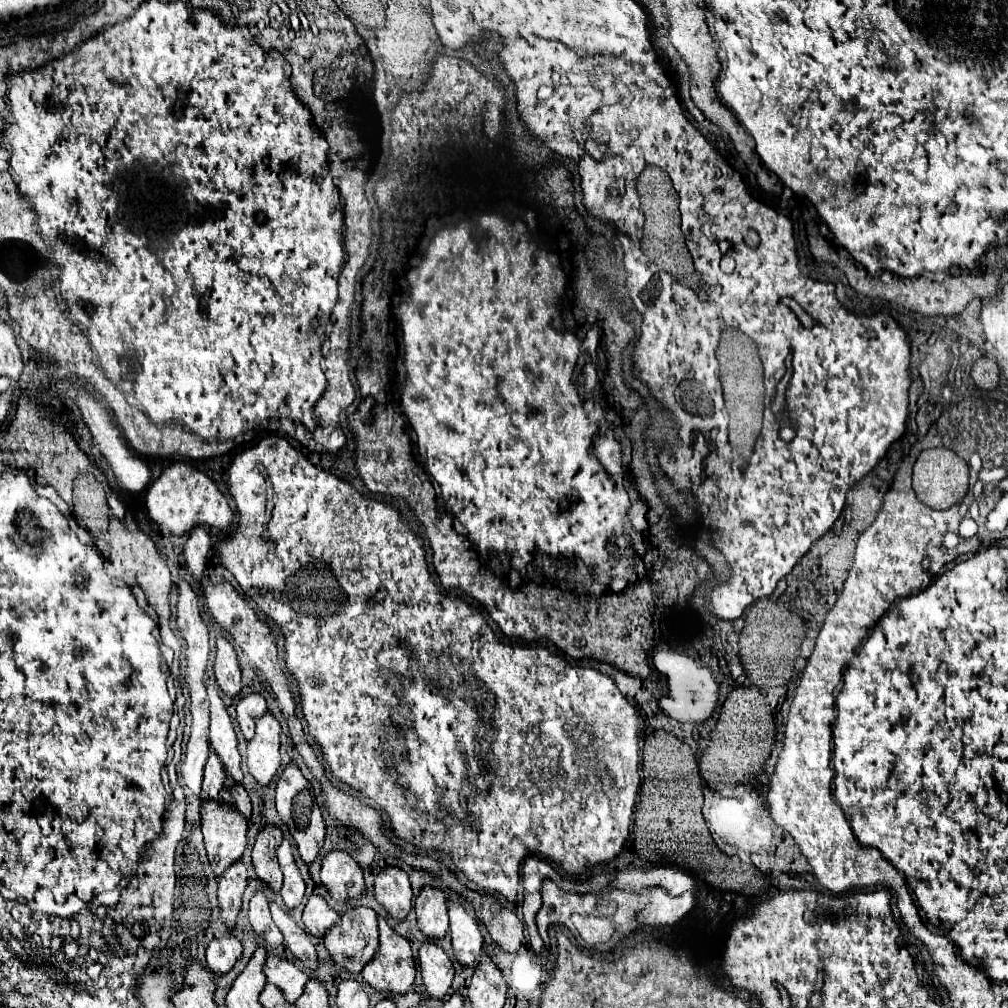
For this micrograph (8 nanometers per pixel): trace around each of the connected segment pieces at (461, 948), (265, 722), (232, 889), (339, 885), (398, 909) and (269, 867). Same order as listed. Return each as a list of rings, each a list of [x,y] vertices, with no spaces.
[[[451,899],[449,919],[451,919],[449,933],[451,933],[455,959],[463,965],[475,965],[481,955],[481,945],[483,945],[483,937],[481,937],[475,917],[459,901]]]
[[[269,711],[255,721],[255,737],[247,747],[247,765],[261,785],[269,785],[279,769],[279,735],[281,725]]]
[[[235,861],[219,877],[219,907],[227,927],[233,927],[241,909],[241,897],[247,887],[247,867],[243,861]]]
[[[333,849],[321,865],[321,883],[335,899],[351,899],[365,891],[363,869],[347,851]]]
[[[399,867],[381,869],[375,879],[375,899],[389,911],[391,917],[407,917],[413,901],[409,875]]]
[[[267,825],[253,845],[253,867],[261,881],[265,881],[273,891],[281,889],[283,875],[277,863],[277,847],[283,841],[283,831],[277,825]]]

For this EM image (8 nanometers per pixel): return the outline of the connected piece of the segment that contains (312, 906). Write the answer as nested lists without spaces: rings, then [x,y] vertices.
[[[311,895],[303,909],[303,923],[307,931],[313,935],[325,935],[333,923],[339,921],[339,915],[329,907],[329,903],[321,895]]]

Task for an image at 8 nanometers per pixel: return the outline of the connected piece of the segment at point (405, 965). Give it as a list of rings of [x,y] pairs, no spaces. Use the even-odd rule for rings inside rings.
[[[377,917],[377,921],[379,921],[379,947],[377,947],[373,961],[369,961],[369,965],[365,965],[365,969],[361,971],[361,977],[375,989],[405,993],[409,989],[409,985],[415,981],[415,961],[411,955],[411,943],[407,937],[399,935],[387,923],[385,917]]]

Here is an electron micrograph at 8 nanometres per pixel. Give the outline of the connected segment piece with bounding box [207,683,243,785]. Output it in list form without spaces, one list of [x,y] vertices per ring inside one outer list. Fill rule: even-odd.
[[[207,683],[207,695],[211,701],[211,727],[209,727],[209,741],[211,749],[221,757],[227,775],[229,775],[229,785],[241,783],[243,781],[243,771],[241,771],[241,755],[239,755],[239,741],[233,731],[229,713],[219,697],[219,691],[215,685]]]

